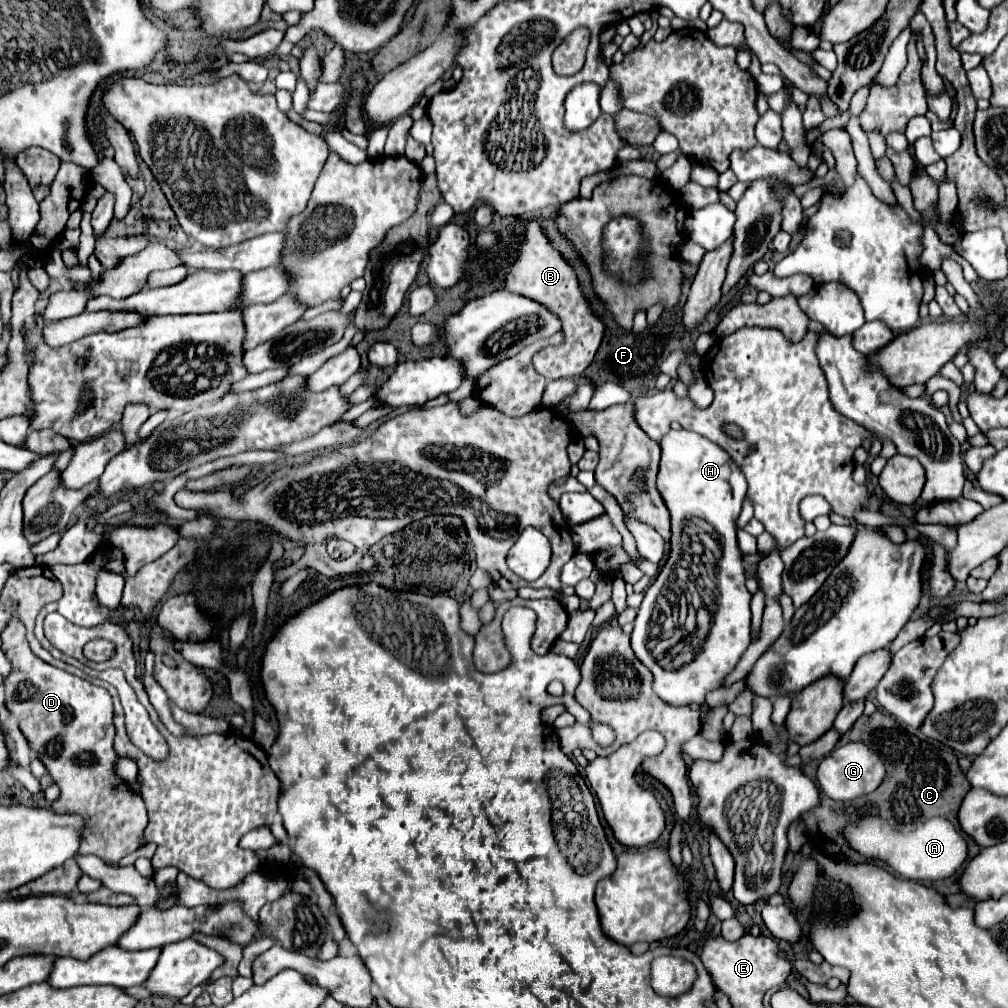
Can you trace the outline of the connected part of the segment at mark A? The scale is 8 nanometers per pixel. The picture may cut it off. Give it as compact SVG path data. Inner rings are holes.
M868 816L858 820L854 826L848 826L846 838L856 852L868 858L880 858L886 864L890 864L900 876L920 882L948 878L956 874L956 870L968 858L968 844L964 836L946 818L932 818L914 832L896 832L884 820Z

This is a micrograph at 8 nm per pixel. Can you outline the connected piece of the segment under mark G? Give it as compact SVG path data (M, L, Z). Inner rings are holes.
M848 742L844 746L834 748L818 766L818 782L822 792L836 802L850 802L858 796L874 792L884 778L882 760L862 742Z

